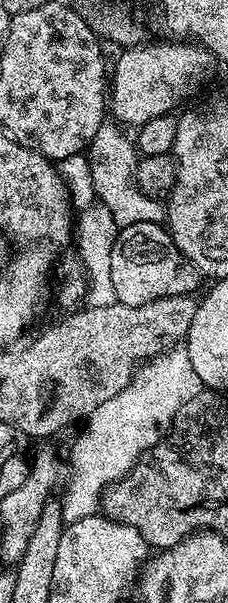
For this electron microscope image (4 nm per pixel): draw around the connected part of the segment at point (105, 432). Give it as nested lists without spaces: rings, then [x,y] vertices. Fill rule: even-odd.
[[[177,346],[143,363],[124,392],[116,392],[112,400],[104,400],[88,415],[70,446],[70,491],[60,502],[63,523],[99,513],[106,487],[124,477],[147,450],[170,433],[182,406],[203,388],[185,349]]]

